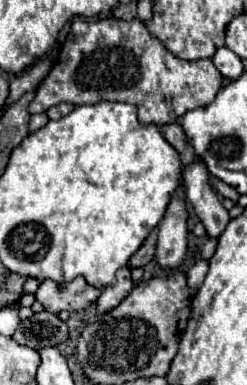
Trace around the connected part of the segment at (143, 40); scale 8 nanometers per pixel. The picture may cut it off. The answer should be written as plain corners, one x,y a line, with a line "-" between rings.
139,18
129,22
127,20
93,20
93,22
75,20
55,66
51,68
49,76
39,84
37,94
29,104
29,112
31,114
47,112
51,106
61,102
81,106
81,104
95,104
101,100
111,100
111,102
119,100
137,106
139,122
143,126
153,122
157,126
165,126
167,122
177,122
185,112
193,108
207,106
217,96
221,86
223,86
223,76
219,74
211,58
203,58
203,60
177,58
163,46
163,42
159,42
159,38
151,36
145,20

